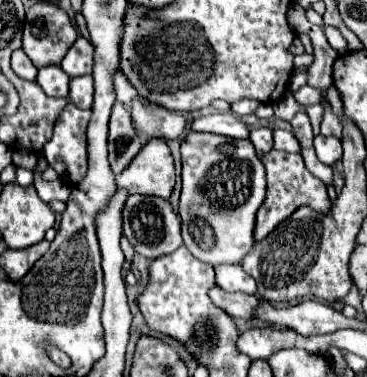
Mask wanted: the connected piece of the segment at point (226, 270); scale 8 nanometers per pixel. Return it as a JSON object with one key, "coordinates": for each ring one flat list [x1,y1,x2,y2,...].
{"coordinates":[[222,264,216,270,216,284,224,292,244,292,244,294,256,294,256,282,252,276,248,276,242,266,238,264]]}

